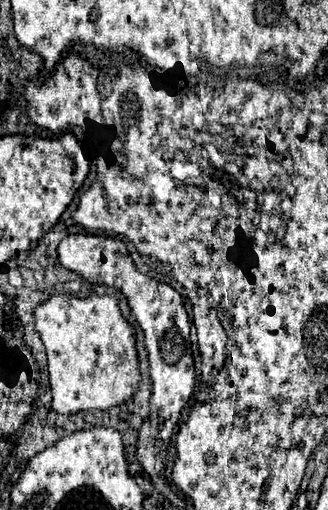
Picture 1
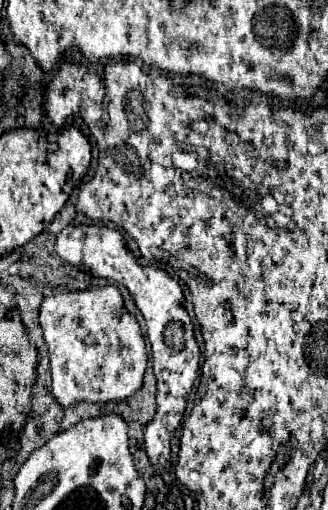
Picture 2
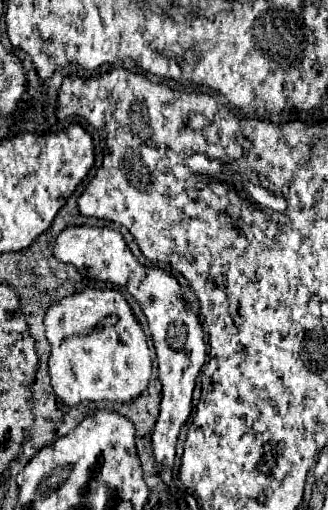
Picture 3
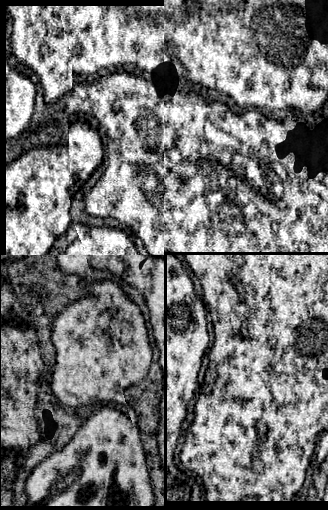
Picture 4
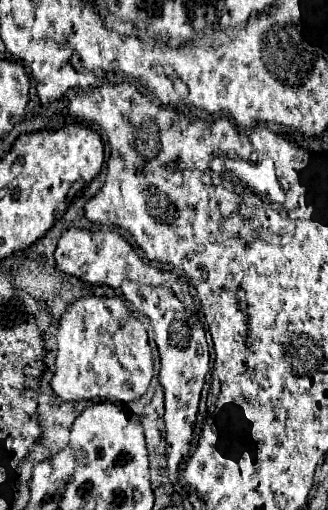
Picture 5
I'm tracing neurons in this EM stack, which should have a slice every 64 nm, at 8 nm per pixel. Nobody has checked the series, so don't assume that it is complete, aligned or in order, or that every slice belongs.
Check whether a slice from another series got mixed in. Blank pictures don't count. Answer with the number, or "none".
none

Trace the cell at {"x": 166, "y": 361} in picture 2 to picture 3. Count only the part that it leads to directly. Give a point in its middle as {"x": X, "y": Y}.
{"x": 100, "y": 253}

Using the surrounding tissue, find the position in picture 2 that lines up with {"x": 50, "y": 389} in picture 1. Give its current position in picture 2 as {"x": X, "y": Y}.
{"x": 49, "y": 380}

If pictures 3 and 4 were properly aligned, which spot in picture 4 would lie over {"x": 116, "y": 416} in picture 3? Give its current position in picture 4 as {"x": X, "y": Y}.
{"x": 118, "y": 420}

